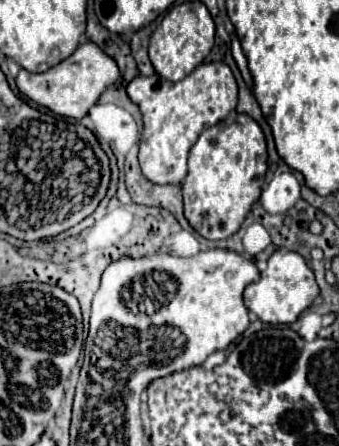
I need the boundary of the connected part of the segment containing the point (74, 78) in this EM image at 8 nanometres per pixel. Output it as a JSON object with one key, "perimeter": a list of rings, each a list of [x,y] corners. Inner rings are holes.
{"perimeter":[[[82,43],[68,59],[48,69],[46,73],[30,73],[26,69],[20,69],[16,85],[28,99],[42,107],[48,107],[52,113],[82,119],[88,115],[88,109],[98,101],[98,97],[118,81],[118,77],[120,73],[112,57],[108,57],[94,43]]]}

